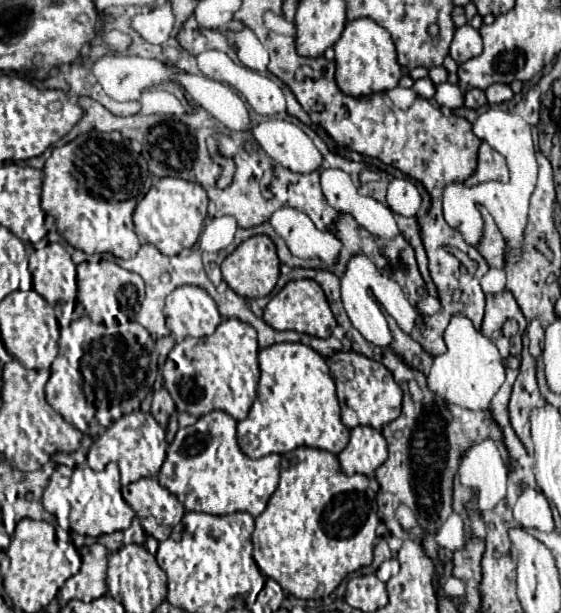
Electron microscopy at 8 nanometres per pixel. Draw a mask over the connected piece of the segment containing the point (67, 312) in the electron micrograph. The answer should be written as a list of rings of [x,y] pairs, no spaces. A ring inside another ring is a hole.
[[[48,243],[46,247],[36,249],[30,255],[29,270],[32,271],[34,291],[38,291],[50,305],[58,303],[55,306],[55,315],[60,327],[67,327],[83,315],[83,307],[77,301],[76,265],[70,253],[60,243]]]

